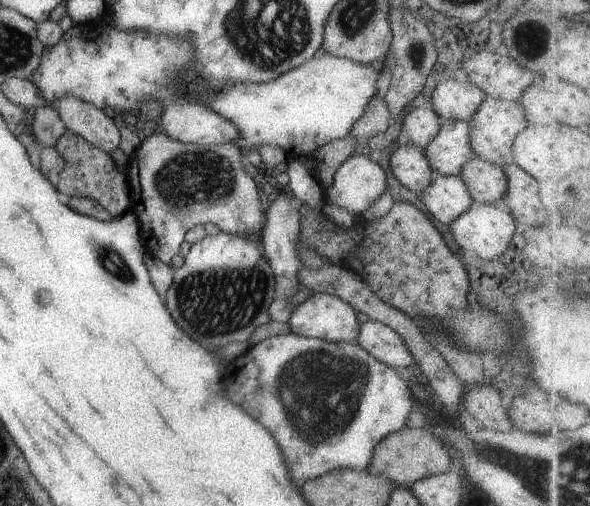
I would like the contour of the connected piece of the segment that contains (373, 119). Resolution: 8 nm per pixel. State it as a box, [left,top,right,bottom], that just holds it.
[350,94,390,137]

